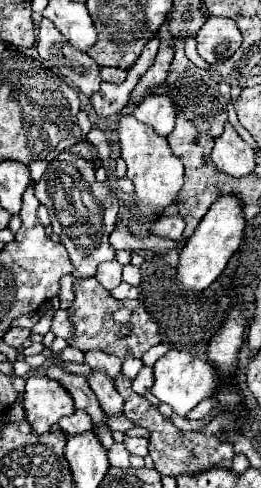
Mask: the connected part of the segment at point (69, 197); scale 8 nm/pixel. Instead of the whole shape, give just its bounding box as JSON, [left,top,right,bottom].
[35,152,119,292]

